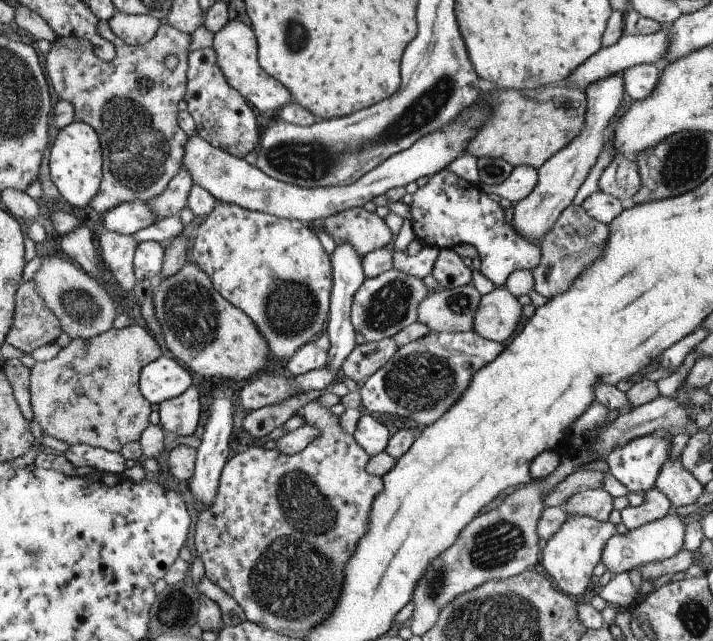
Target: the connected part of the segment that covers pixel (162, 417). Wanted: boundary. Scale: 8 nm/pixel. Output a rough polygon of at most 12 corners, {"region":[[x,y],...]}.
{"region":[[195,386],[157,406],[159,426],[191,436],[200,405]]}

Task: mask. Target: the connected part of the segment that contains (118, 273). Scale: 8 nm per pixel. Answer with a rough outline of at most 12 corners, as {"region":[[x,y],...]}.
{"region":[[105,229],[98,240],[101,262],[117,286],[132,290],[131,234]]}

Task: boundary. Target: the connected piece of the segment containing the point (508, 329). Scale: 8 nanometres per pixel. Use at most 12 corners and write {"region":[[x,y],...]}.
{"region":[[505,288],[481,296],[472,332],[505,342],[522,306]]}

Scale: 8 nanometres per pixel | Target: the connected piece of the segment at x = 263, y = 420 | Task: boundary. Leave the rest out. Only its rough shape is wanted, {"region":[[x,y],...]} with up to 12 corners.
{"region":[[325,390],[298,393],[279,404],[253,410],[242,429],[253,438],[282,426]]}

